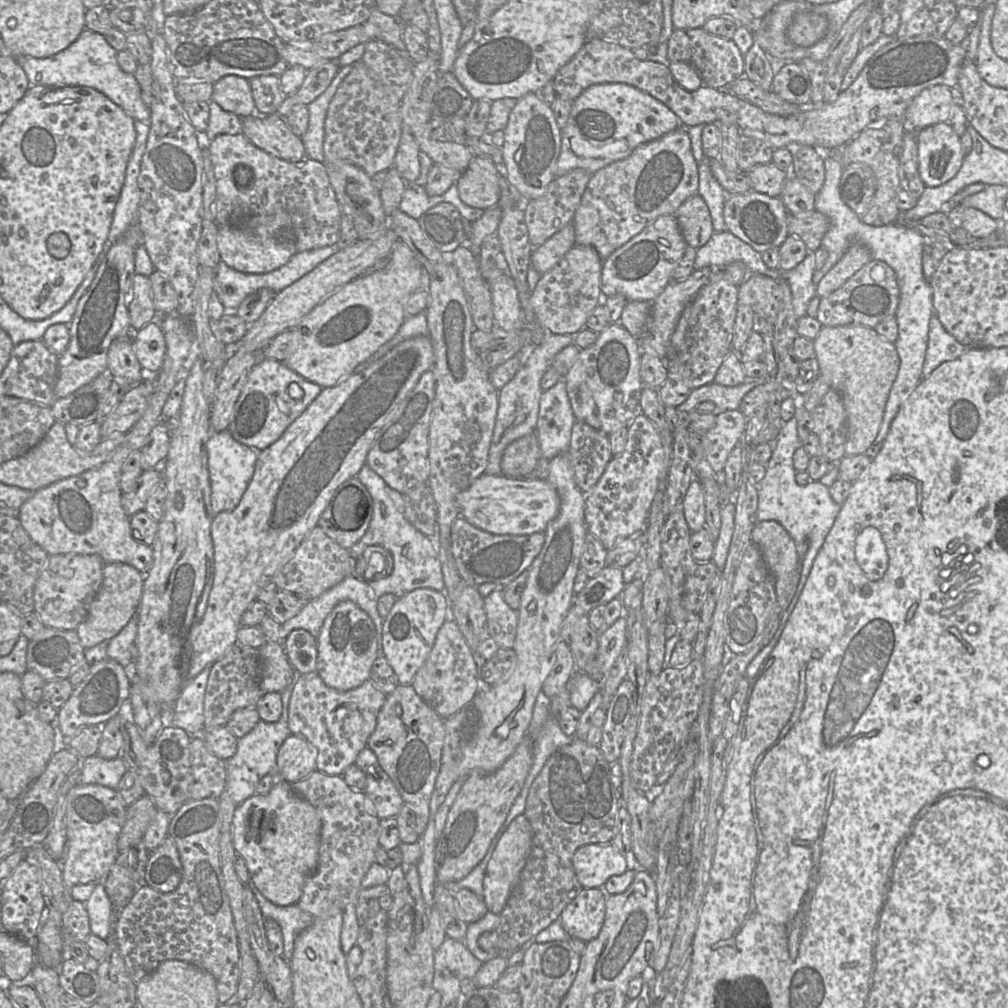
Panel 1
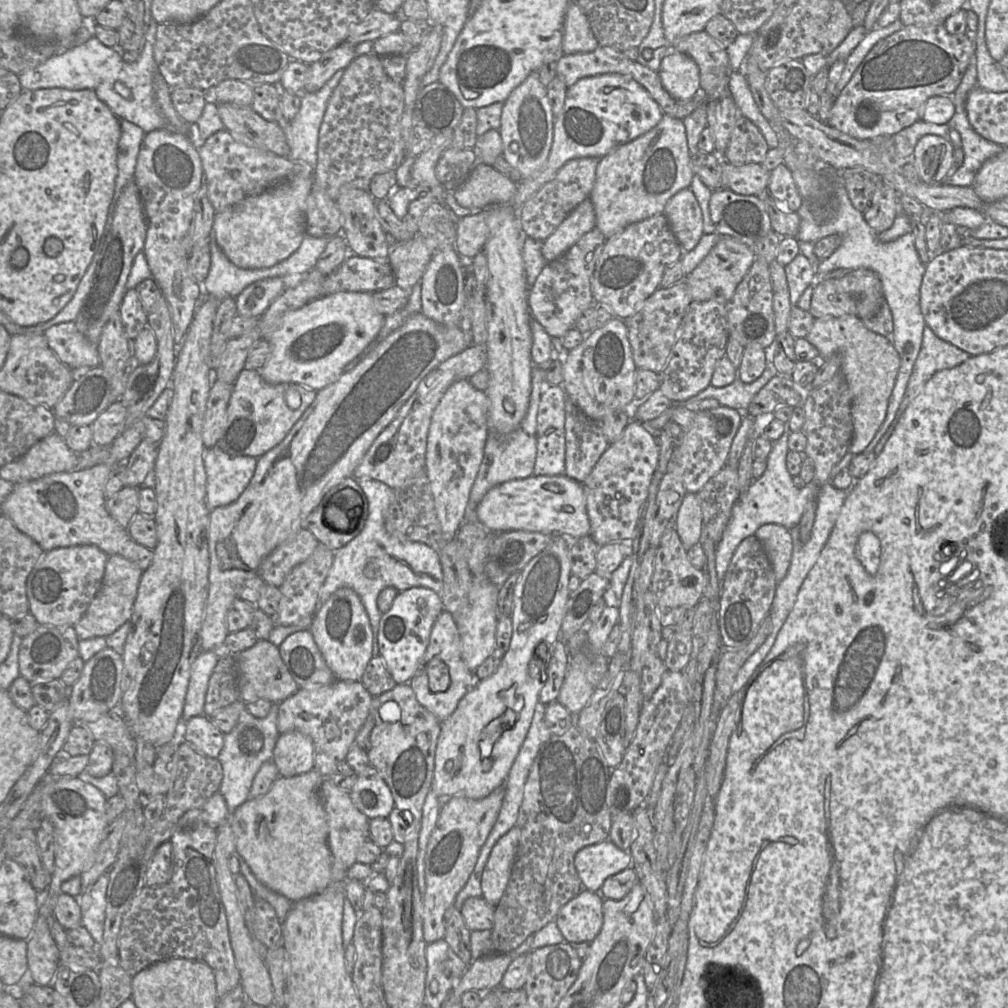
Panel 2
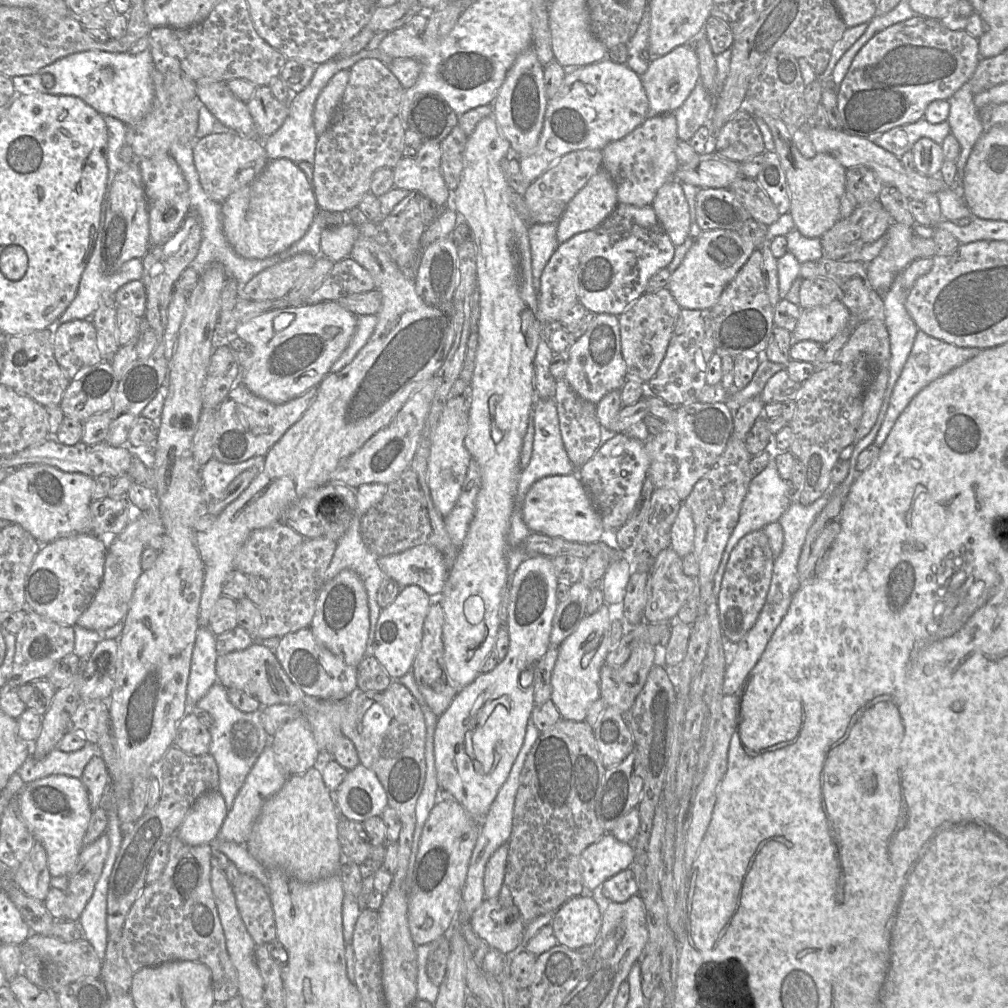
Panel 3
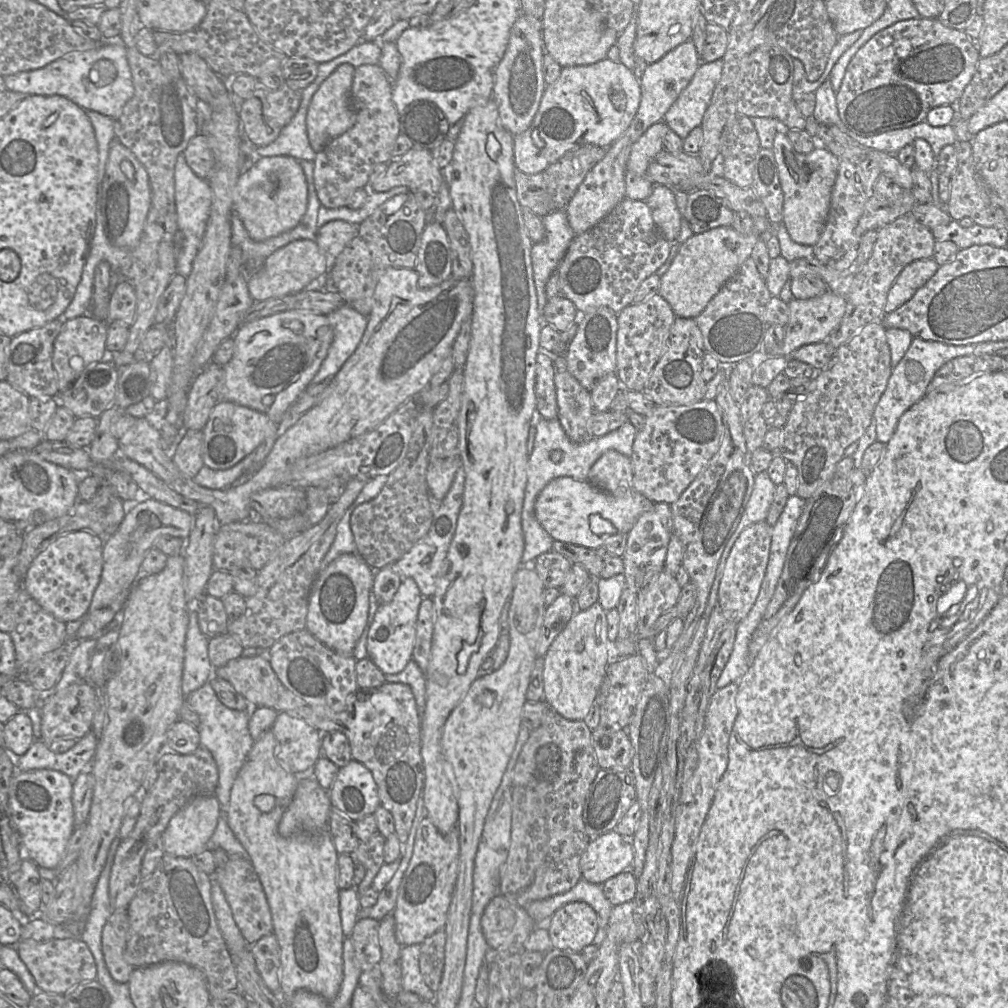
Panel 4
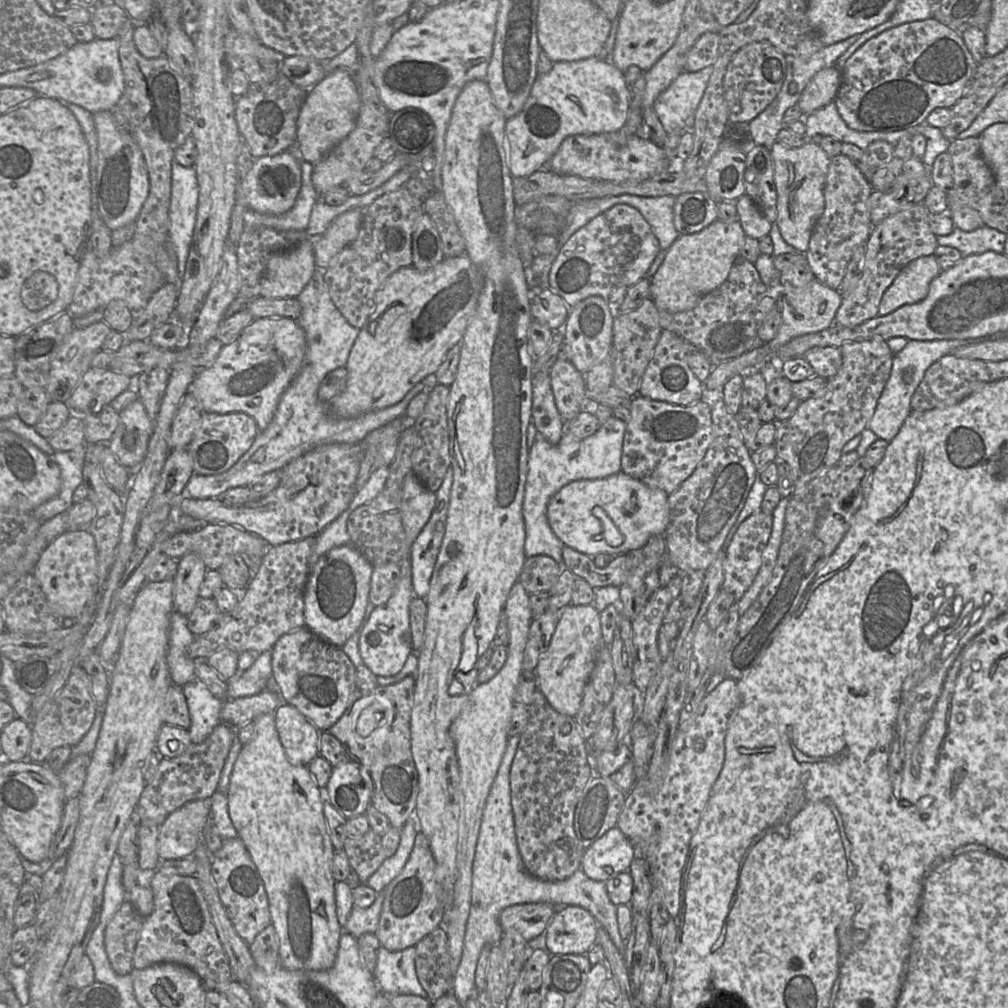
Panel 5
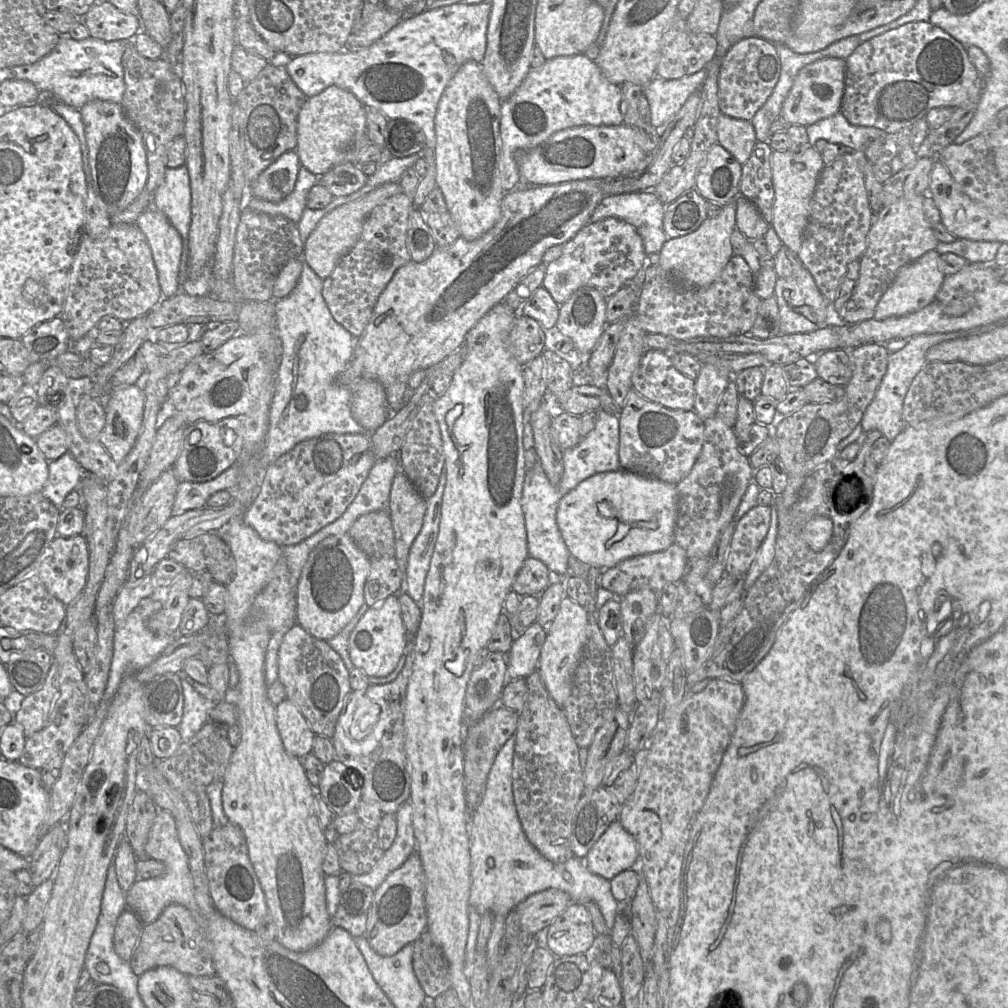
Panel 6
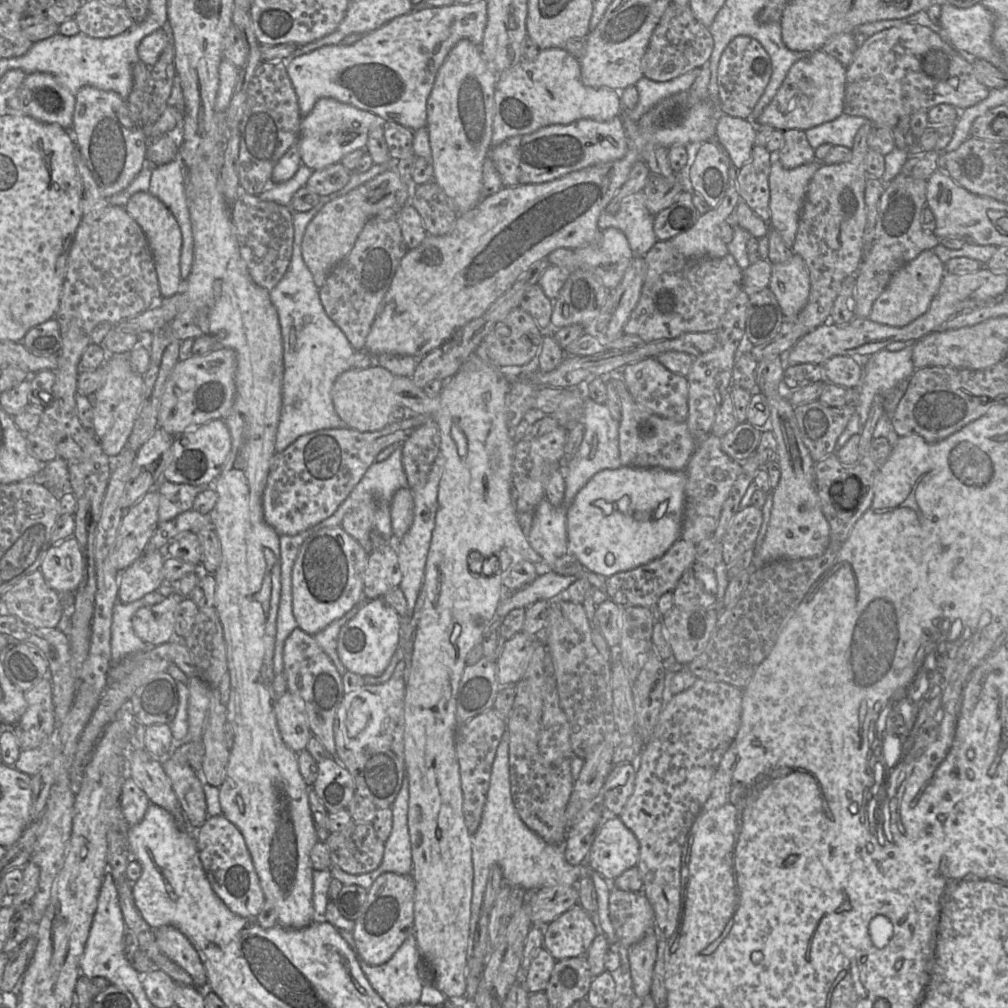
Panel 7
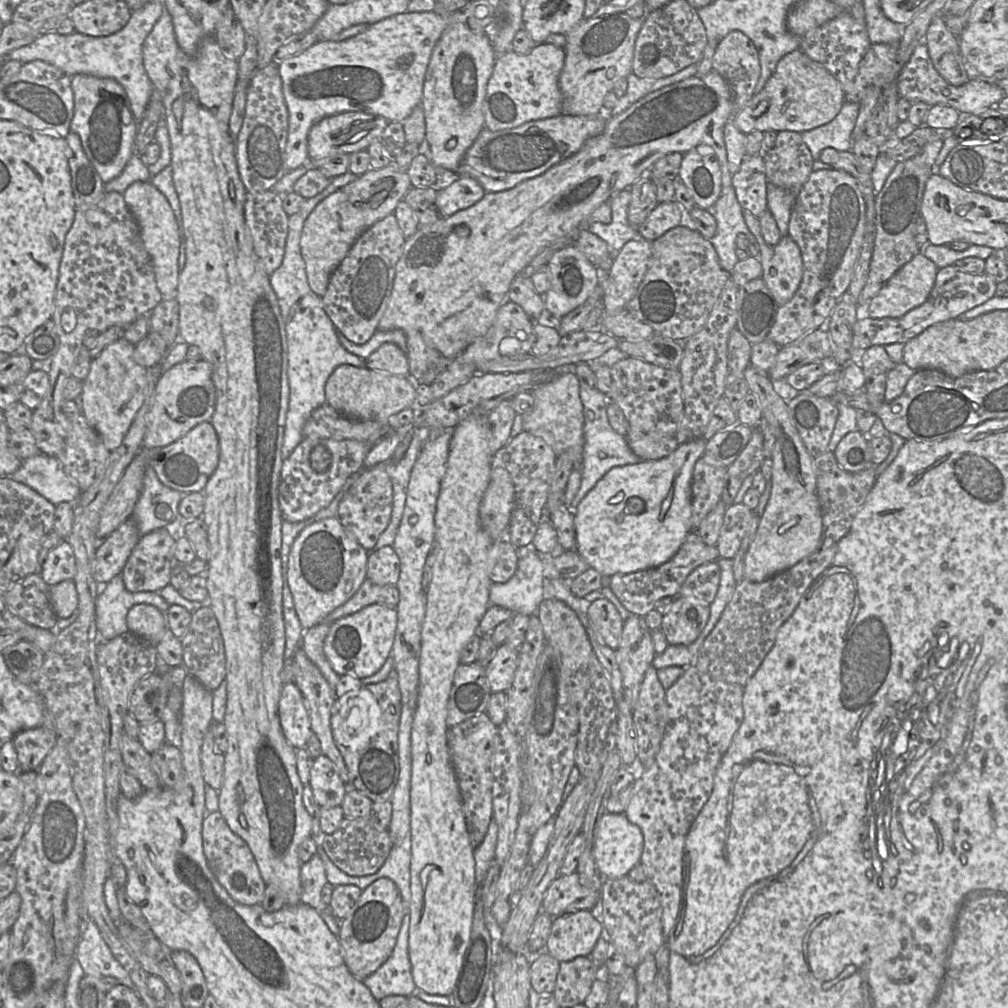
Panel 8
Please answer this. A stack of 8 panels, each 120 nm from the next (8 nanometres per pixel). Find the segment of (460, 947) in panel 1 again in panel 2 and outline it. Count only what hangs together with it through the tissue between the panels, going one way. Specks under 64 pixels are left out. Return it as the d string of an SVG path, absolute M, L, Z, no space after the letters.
M442 938L426 946L427 975L425 988L430 989L430 983L435 979L436 973L441 970L446 976L461 978L468 969L448 943Z

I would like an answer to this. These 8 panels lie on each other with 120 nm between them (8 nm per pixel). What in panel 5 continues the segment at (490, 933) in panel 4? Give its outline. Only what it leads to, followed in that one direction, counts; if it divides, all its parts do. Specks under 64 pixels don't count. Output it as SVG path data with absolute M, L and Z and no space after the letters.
M548 903L515 904L501 912L499 923L503 932L515 929L531 941L547 929L557 908Z

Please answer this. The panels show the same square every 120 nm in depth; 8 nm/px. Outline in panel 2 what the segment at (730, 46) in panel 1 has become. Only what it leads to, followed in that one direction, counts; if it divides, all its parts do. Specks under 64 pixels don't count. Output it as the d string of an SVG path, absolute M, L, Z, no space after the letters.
M705 30L679 39L672 47L696 62L700 74L699 96L704 101L731 96L729 80L733 70L726 48L709 36Z

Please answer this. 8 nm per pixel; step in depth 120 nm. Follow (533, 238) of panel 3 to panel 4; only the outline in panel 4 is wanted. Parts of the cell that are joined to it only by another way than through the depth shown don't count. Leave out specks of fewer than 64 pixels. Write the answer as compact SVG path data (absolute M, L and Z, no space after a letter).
M555 210L542 216L545 237L531 248L533 278L536 288L538 311L543 314L548 300L546 283L557 270L570 243L576 236L569 225L565 210Z

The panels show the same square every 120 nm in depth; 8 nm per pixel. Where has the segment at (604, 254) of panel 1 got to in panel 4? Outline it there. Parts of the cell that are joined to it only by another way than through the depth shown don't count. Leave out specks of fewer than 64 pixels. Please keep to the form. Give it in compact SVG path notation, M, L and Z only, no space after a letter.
M664 120L651 125L632 145L626 162L625 197L632 200L647 199L654 184L648 178L648 167L656 156L664 150L663 137L670 129Z

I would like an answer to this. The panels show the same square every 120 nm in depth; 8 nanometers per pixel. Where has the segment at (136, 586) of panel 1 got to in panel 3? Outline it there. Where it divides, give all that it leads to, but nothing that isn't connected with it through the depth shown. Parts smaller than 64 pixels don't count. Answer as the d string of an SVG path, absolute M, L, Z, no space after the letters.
M157 506L144 512L138 512L137 516L131 519L121 533L112 535L107 540L108 548L101 585L90 605L77 619L77 625L89 630L105 631L117 623L123 622L129 609L136 582L143 571L141 555L145 545L139 539L139 532L142 527L149 523L162 524Z

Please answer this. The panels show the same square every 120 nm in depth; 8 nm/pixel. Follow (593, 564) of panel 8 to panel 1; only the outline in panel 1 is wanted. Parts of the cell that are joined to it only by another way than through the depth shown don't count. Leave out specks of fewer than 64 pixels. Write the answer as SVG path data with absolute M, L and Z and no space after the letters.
M482 474L471 486L457 496L460 517L470 524L496 535L530 535L545 532L548 524L558 515L560 498L556 489L543 477L513 478L505 475Z

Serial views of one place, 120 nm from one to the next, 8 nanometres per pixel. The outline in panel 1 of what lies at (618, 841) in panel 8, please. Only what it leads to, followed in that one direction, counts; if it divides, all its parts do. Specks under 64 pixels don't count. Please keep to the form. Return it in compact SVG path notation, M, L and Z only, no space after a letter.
M612 842L579 847L572 864L583 888L602 887L611 876L622 875L629 869L626 856Z

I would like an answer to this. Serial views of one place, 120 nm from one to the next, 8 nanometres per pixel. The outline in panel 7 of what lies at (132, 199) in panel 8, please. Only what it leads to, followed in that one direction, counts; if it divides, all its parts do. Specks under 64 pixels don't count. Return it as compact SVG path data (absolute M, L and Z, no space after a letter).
M136 192L128 200L125 209L141 227L151 249L161 296L169 298L181 291L180 255L182 235L177 220L167 206L149 192Z

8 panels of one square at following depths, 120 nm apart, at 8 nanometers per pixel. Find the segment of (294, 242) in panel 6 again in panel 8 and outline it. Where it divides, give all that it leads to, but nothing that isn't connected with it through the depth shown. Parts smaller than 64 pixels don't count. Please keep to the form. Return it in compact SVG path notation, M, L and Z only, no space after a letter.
M273 189L264 192L246 193L244 204L245 222L253 239L254 252L269 276L279 268L285 252L289 216L285 213L282 202L283 195Z

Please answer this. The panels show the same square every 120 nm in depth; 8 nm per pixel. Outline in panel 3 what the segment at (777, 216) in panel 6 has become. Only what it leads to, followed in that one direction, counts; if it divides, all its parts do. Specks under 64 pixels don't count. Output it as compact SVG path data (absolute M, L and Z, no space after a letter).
M754 111L768 125L781 166L785 172L790 210L796 229L805 237L820 238L840 220L841 200L845 193L846 168L833 156L816 153L811 159L805 158L797 149L792 138L792 128L782 120L761 111Z

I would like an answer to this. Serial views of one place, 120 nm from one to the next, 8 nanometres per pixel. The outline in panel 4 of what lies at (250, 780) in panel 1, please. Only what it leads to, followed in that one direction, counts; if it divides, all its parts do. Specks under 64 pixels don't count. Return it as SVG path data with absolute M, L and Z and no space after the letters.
M209 682L189 693L185 697L185 702L198 714L200 719L197 727L200 734L200 747L208 749L216 761L219 778L214 795L221 804L221 813L226 815L234 781L255 743L248 729L251 711L238 711L225 706Z

